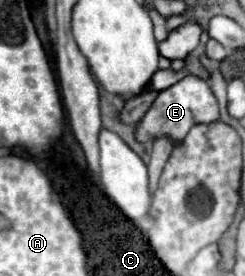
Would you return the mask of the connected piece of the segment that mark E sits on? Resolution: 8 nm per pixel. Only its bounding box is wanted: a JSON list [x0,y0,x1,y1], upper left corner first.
[135,74,219,144]

